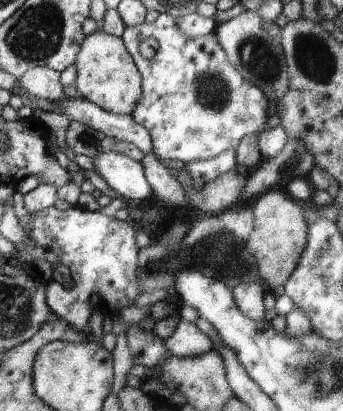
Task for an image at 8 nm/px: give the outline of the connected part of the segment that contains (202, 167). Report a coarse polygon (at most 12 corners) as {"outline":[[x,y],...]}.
{"outline":[[234,149],[186,163],[197,187],[237,165]]}

